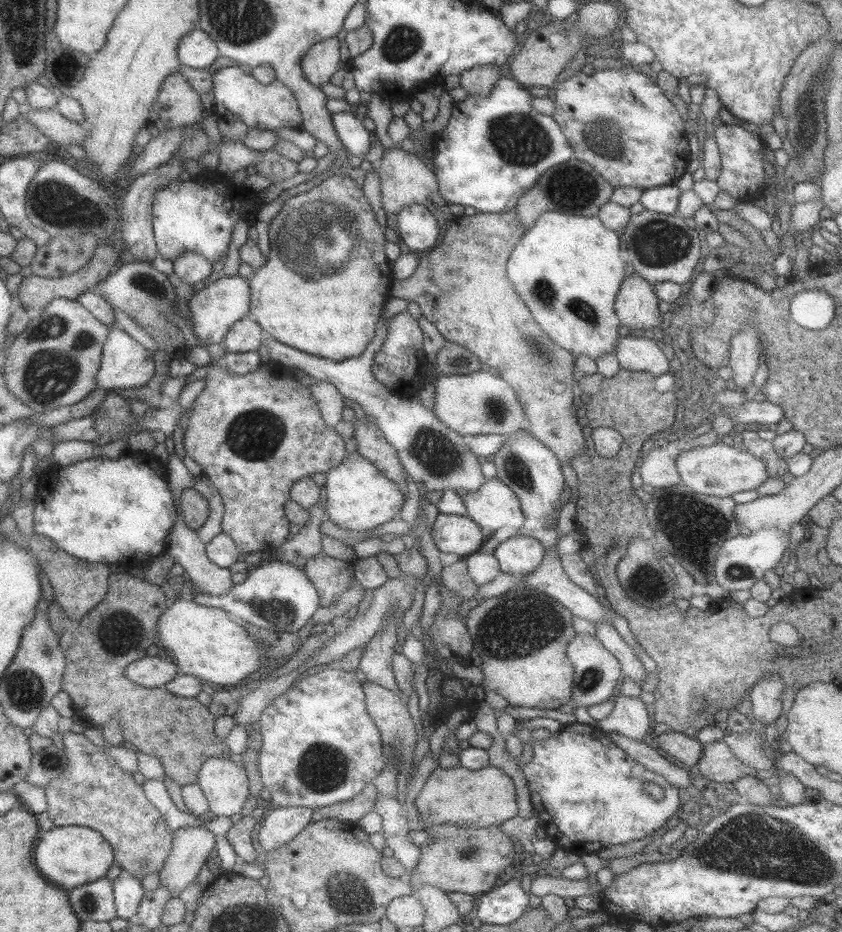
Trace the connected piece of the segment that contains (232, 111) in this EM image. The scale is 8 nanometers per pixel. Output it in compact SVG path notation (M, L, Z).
M238 65L228 66L213 75L212 96L216 97L212 110L226 122L242 122L250 129L280 130L301 128L303 117L294 93L280 80L261 84L251 75L245 74Z

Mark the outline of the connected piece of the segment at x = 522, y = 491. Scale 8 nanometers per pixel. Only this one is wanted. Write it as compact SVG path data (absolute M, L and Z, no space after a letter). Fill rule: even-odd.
M518 429L505 436L508 436L508 443L504 443L493 454L492 462L497 468L496 478L514 491L520 501L524 517L540 519L542 527L557 528L559 500L564 492L565 483L560 459L554 455L552 449L532 437L528 430Z

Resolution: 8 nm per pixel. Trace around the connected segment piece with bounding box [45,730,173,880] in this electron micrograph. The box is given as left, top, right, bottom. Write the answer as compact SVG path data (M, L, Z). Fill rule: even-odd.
M69 730L64 732L62 740L67 758L66 767L57 779L45 786L47 813L52 822L56 827L76 825L98 832L112 845L120 867L138 880L152 872L159 873L172 851L173 832L169 830L161 812L148 800L142 785L136 783L130 772L122 770L115 758L107 754L106 749L96 746L84 733L77 734Z

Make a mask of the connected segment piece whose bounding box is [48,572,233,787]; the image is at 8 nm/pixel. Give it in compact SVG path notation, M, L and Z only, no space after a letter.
M112 572L111 576L109 577L109 590L107 596L98 604L90 610L80 621L74 621L68 618L65 614L63 608L56 602L52 602L48 606L48 613L49 613L49 624L52 628L52 631L58 636L58 640L60 642L60 646L62 650L64 650L64 654L66 654L67 663L66 663L66 670L64 671L62 687L60 690L68 693L73 701L73 712L80 718L83 719L85 722L88 722L89 726L101 726L104 721L110 720L110 718L118 718L120 720L120 726L122 730L124 730L124 738L126 741L130 741L131 743L135 743L137 748L146 753L150 756L156 756L159 758L165 768L165 774L168 778L177 782L181 787L186 786L186 784L194 784L198 782L199 779L199 772L201 771L202 765L206 759L210 757L218 757L218 758L226 758L226 757L233 757L231 750L228 748L228 745L225 743L224 740L221 740L215 733L214 733L214 724L216 724L216 718L214 715L208 711L208 707L205 705L200 704L198 700L194 698L182 698L169 692L168 690L164 690L160 688L158 691L154 689L144 689L136 687L136 685L128 679L125 675L125 670L127 666L138 659L144 658L147 656L147 650L152 645L154 645L154 640L156 640L156 635L158 633L158 624L160 616L167 610L166 608L169 607L170 601L166 598L162 586L157 586L154 584L150 584L150 582L145 581L144 579L136 578L136 576L130 576L130 574L116 573Z

